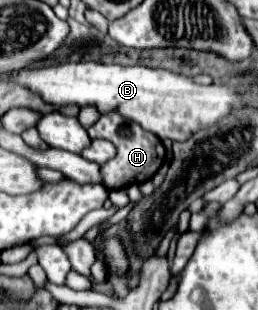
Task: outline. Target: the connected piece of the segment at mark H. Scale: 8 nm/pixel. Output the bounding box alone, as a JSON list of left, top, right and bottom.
[88,114,166,190]

